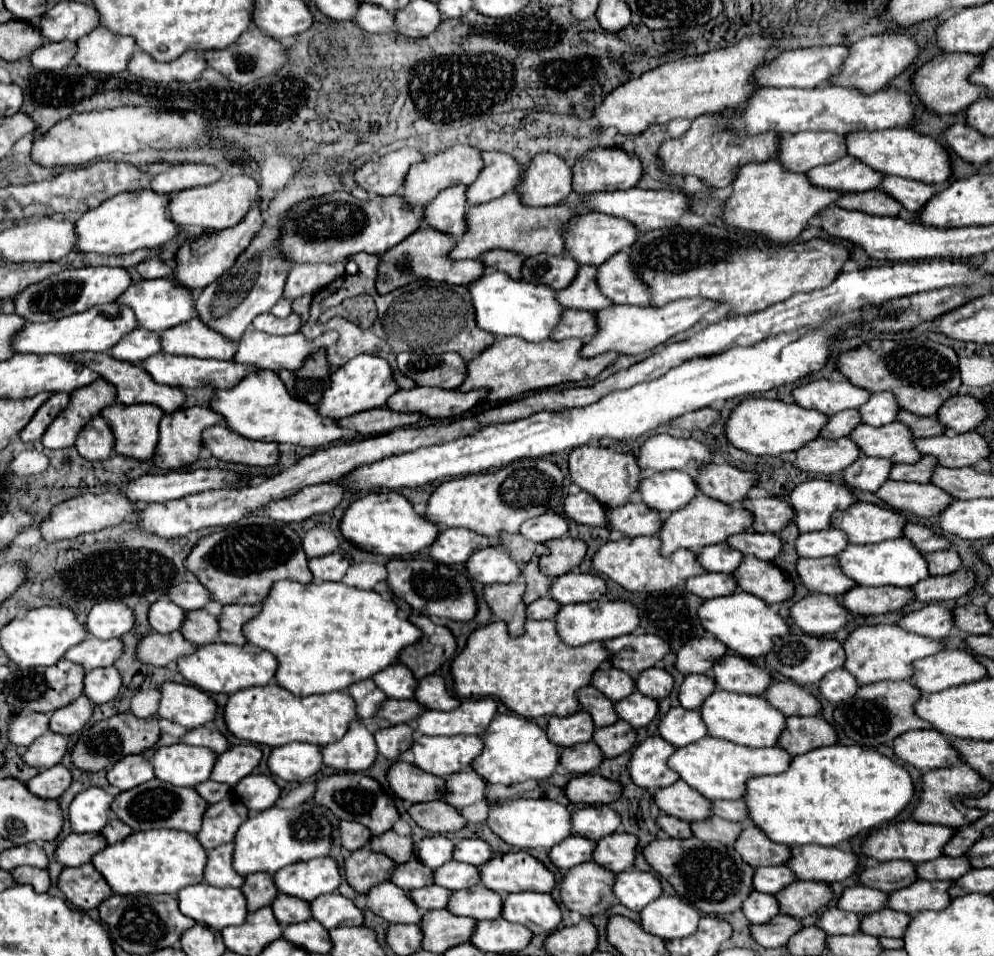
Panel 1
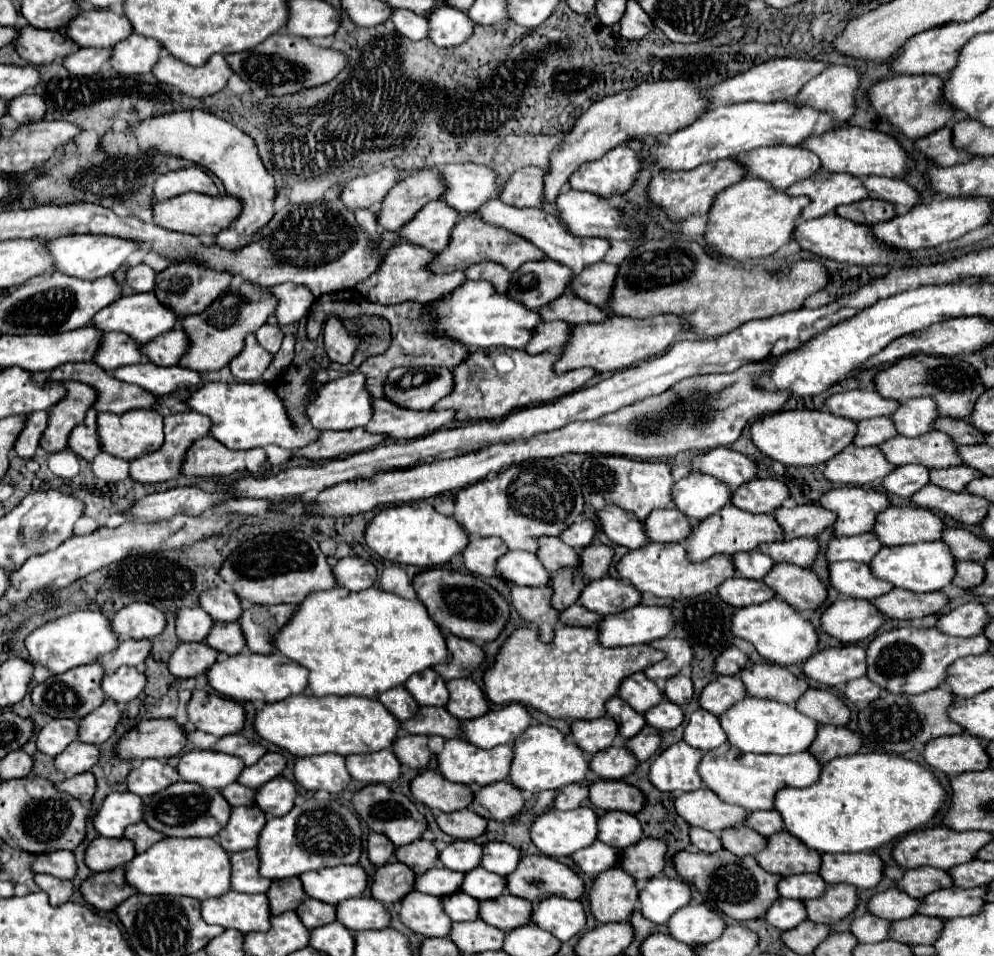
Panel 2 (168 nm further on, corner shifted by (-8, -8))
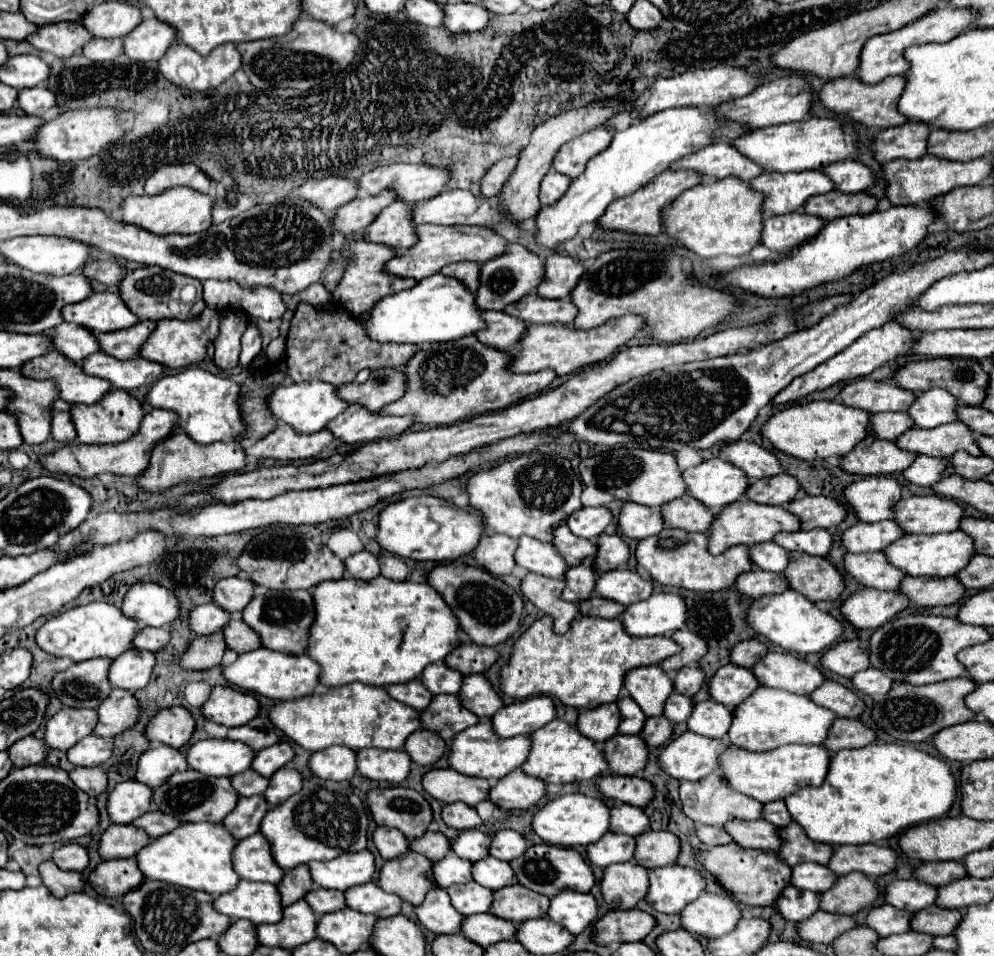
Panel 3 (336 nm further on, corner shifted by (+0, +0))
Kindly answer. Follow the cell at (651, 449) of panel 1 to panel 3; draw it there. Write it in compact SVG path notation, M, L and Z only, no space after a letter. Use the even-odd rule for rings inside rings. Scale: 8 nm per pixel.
M734 441L734 443L720 445L720 451L726 455L728 463L738 465L738 469L742 469L746 477L750 477L750 481L782 473L782 467L774 457L774 453L762 449L756 443Z

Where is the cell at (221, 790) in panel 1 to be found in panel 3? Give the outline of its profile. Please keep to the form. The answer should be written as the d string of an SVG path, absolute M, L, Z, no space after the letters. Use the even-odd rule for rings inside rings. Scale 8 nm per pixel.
M248 769L246 773L238 773L238 777L230 777L234 789L242 797L252 797L252 795L262 795L264 789L268 787L268 779L260 777L256 771Z

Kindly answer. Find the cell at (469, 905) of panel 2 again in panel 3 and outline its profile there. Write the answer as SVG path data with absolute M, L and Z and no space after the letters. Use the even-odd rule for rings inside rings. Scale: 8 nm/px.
M474 881L464 883L464 885L450 885L446 891L450 895L454 909L458 909L458 913L466 911L466 913L462 913L464 917L472 915L474 911L486 913L490 909L492 891L482 885L476 885Z

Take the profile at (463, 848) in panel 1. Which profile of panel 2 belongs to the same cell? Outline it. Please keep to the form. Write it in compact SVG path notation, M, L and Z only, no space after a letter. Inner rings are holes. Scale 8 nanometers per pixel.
M488 843L484 847L482 867L498 873L498 875L510 875L520 861L520 851L512 847L510 843Z

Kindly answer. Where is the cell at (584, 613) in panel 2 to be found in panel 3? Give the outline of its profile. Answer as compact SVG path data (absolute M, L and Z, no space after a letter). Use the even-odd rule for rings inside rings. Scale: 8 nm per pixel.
M590 597L582 603L578 603L580 615L590 615L590 617L602 617L602 619L616 619L622 615L624 605L618 605L614 601L602 599L602 597Z

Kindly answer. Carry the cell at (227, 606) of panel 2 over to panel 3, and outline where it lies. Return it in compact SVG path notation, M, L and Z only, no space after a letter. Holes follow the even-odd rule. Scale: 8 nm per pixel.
M228 577L214 585L214 603L228 613L242 611L254 595L254 583L244 577Z

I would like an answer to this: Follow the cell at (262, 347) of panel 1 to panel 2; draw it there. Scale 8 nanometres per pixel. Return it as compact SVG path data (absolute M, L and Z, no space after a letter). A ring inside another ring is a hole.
M250 333L250 335L246 335L244 349L230 361L228 367L230 367L230 371L232 371L232 375L236 379L240 379L240 381L256 381L256 379L262 377L262 373L266 371L270 361L272 361L272 355L266 353L258 345L256 337Z

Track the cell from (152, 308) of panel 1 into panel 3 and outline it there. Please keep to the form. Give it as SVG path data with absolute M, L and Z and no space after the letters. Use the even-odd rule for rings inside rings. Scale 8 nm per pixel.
M96 291L86 301L66 305L62 309L64 321L82 325L94 333L120 331L136 325L140 319L130 313L118 291Z

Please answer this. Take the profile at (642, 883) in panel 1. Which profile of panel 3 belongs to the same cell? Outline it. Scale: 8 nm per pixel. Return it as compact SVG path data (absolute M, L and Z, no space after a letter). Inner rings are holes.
M668 865L650 871L650 889L646 893L646 903L660 913L680 913L684 905L694 901L704 891L702 873Z

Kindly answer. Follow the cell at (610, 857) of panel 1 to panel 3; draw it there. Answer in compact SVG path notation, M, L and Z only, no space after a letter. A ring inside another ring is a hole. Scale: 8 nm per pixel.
M646 831L636 837L634 861L646 869L672 865L680 853L680 839L670 831Z

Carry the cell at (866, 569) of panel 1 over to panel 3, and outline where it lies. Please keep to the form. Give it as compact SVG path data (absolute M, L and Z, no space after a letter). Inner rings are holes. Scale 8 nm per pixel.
M962 531L950 533L934 533L934 535L904 535L894 545L884 549L886 559L896 567L902 569L906 575L912 577L950 577L958 573L970 561L974 553L972 539Z

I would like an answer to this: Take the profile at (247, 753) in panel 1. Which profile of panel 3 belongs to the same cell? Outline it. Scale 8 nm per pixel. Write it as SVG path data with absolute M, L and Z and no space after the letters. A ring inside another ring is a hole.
M278 743L272 747L266 747L254 755L252 769L256 773L262 773L262 777L270 777L274 771L284 767L294 757L294 751L288 743Z

